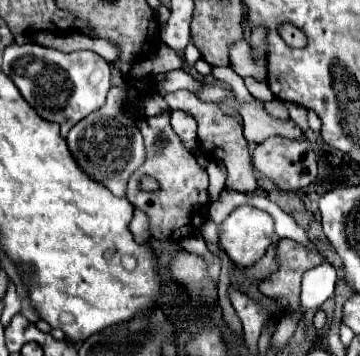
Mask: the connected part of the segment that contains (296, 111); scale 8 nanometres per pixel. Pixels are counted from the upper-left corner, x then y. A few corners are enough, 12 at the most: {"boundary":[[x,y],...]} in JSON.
{"boundary":[[287,104],[291,120],[307,130],[307,110],[297,104]]}

